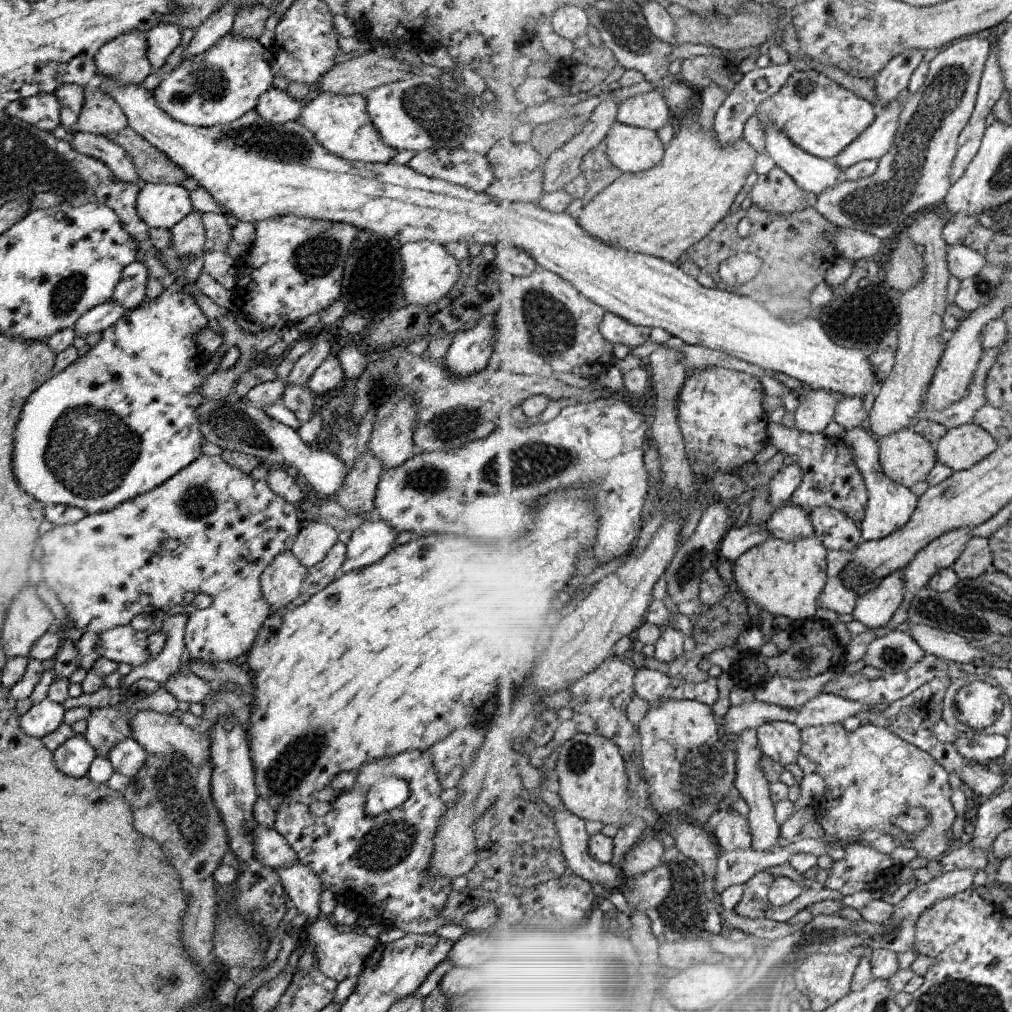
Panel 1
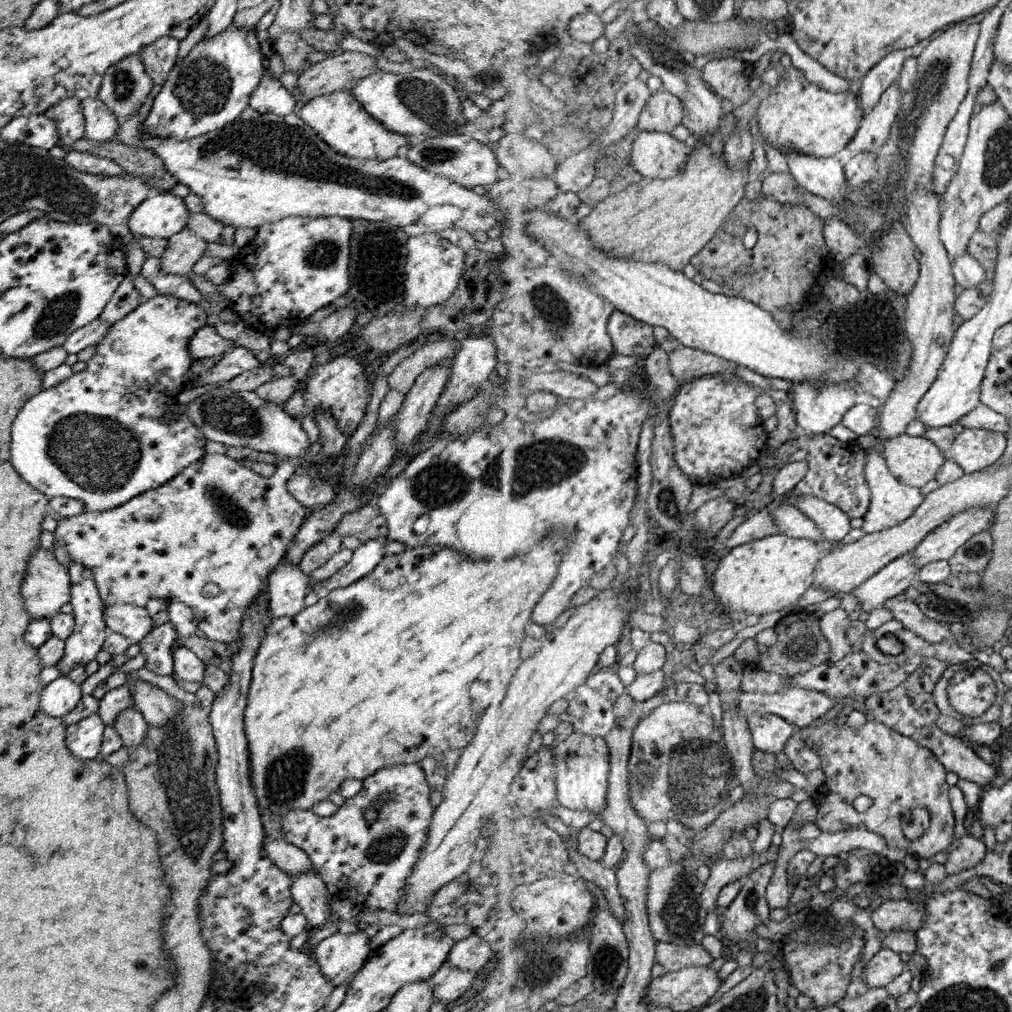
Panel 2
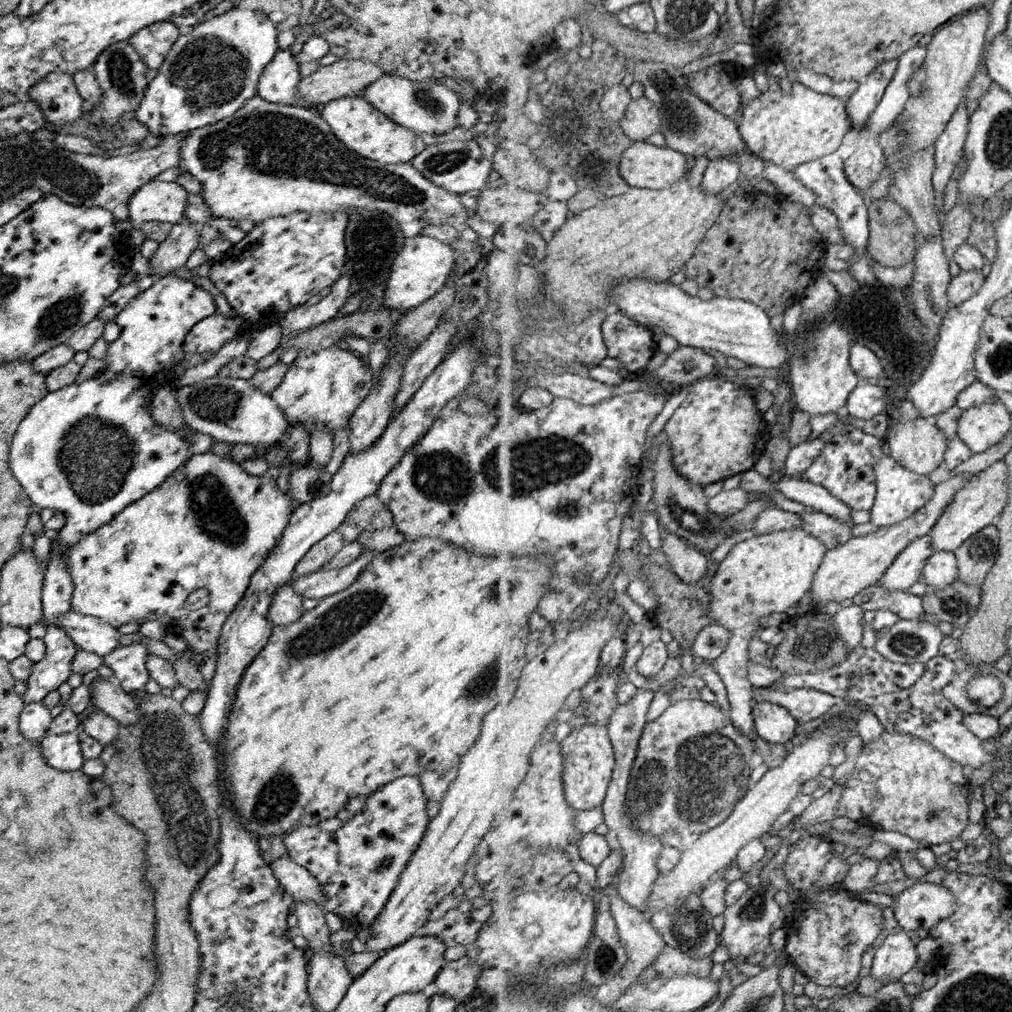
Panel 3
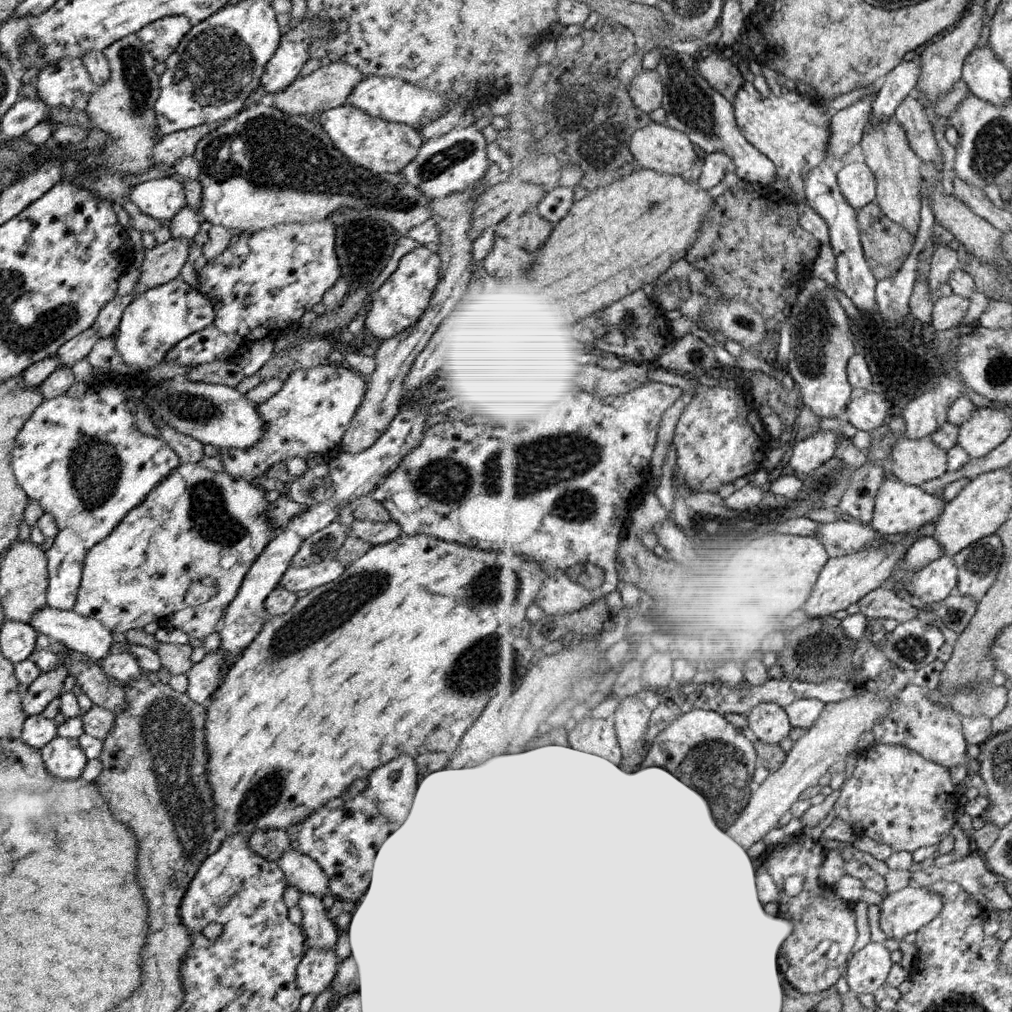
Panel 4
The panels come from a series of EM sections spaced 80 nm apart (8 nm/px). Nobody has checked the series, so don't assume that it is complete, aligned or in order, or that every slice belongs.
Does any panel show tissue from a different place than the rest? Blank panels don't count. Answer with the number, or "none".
none

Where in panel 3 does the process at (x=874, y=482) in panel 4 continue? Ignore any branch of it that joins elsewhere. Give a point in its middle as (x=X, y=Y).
(x=847, y=465)

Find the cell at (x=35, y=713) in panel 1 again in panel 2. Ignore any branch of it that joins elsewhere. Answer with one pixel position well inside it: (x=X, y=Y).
(x=59, y=697)

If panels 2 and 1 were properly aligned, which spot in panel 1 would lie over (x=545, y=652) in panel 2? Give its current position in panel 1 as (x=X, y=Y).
(x=558, y=640)

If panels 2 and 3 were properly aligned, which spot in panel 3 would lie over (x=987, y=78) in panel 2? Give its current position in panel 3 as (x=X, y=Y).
(x=990, y=74)

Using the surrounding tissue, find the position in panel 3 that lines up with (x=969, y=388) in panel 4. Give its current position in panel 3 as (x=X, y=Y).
(x=975, y=373)

